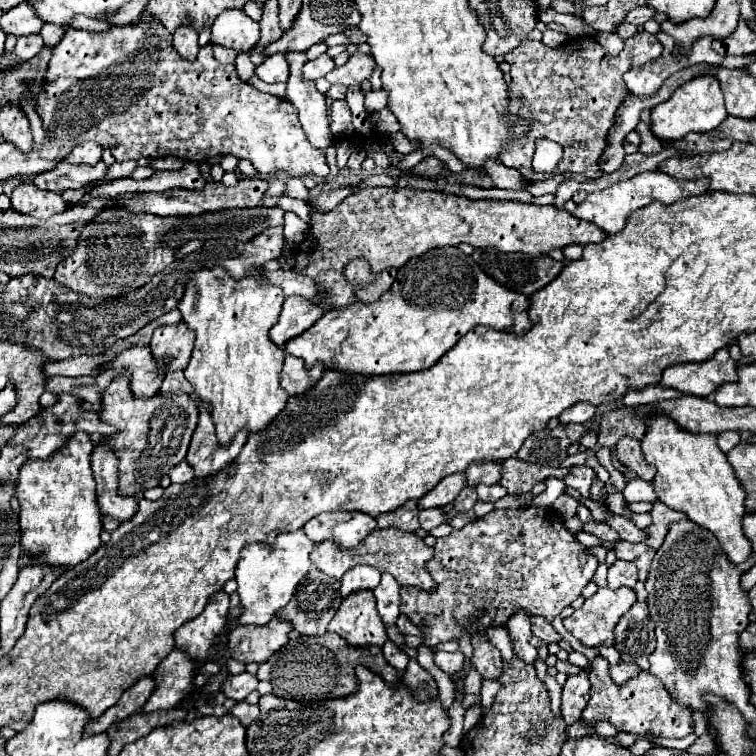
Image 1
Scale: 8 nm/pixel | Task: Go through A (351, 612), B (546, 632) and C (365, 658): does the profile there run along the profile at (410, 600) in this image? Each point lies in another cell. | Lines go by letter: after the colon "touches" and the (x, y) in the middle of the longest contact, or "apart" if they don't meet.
A: apart
B: touches (542, 618)
C: apart

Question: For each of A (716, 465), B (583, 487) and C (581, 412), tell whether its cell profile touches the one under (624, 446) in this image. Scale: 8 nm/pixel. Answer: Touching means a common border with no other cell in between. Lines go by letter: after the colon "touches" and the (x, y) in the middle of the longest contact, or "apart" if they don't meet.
A: touches (647, 462)
B: apart
C: apart

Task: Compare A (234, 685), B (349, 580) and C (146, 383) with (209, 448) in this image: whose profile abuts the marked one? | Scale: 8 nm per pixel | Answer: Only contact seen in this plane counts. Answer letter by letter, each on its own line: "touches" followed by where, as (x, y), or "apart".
A: apart
B: apart
C: apart

